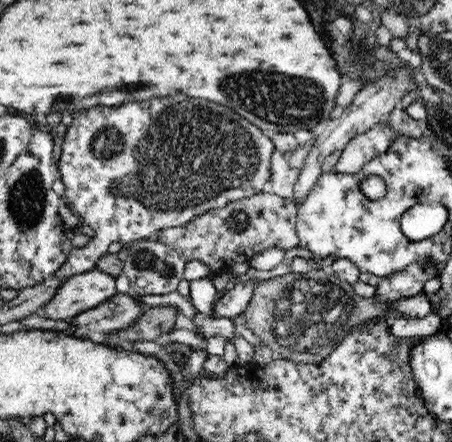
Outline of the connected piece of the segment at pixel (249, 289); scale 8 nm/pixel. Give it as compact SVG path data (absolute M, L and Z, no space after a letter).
M248 279L240 281L231 290L225 292L218 300L213 302L213 315L215 317L228 317L234 319L249 306L253 293L260 281Z

